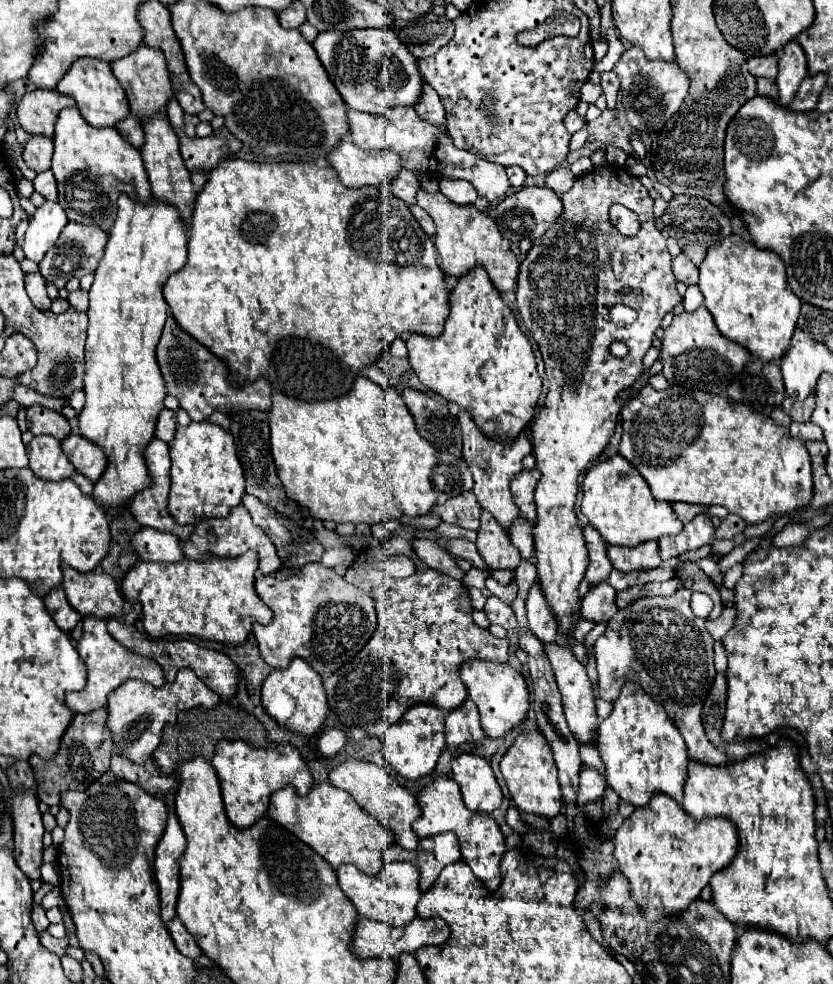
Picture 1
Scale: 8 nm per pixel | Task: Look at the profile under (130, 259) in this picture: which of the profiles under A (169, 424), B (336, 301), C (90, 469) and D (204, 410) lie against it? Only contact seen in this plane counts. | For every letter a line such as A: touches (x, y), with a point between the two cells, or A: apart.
A: touches (156, 421)
B: touches (177, 270)
C: touches (99, 447)
D: touches (155, 355)

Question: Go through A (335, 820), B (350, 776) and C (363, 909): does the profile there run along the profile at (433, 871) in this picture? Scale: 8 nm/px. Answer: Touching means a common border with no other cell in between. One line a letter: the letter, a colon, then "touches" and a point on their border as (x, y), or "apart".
A: touches (384, 851)
B: touches (407, 848)
C: touches (412, 864)

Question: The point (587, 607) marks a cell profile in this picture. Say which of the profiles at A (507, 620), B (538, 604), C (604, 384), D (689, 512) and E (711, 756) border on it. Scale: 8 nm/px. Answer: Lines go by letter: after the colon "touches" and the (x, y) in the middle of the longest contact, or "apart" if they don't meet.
A: apart
B: apart
C: touches (579, 609)
D: apart
E: touches (612, 615)

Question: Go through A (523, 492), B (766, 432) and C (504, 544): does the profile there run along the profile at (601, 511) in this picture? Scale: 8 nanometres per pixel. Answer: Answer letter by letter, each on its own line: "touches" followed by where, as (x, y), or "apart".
A: apart
B: touches (644, 479)
C: apart

